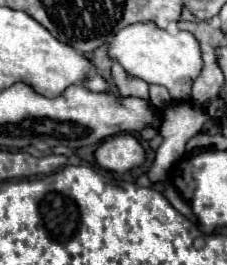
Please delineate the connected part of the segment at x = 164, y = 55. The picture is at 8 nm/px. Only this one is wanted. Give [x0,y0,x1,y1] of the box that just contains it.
[109,23,203,101]

